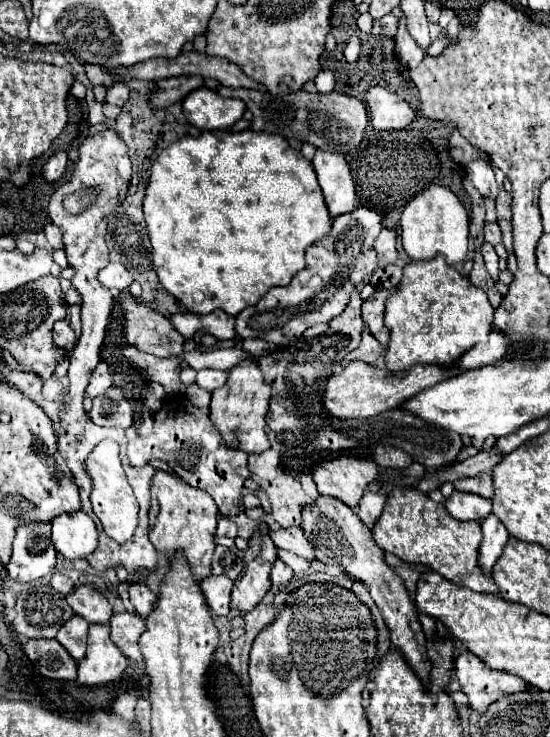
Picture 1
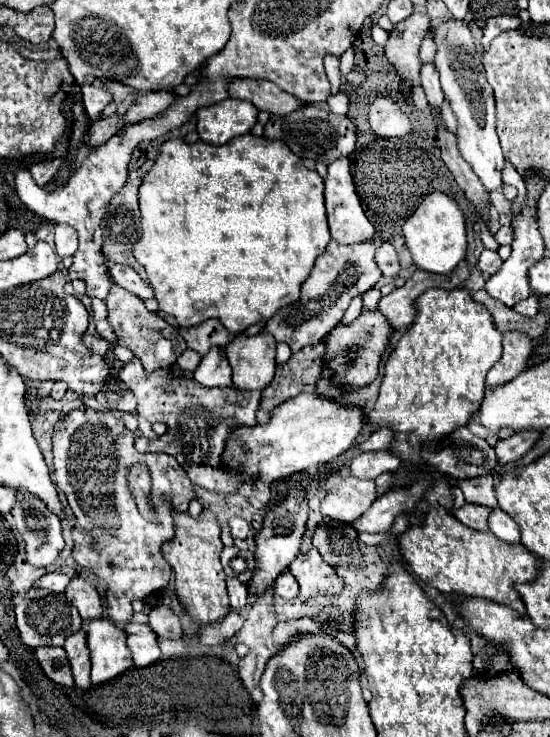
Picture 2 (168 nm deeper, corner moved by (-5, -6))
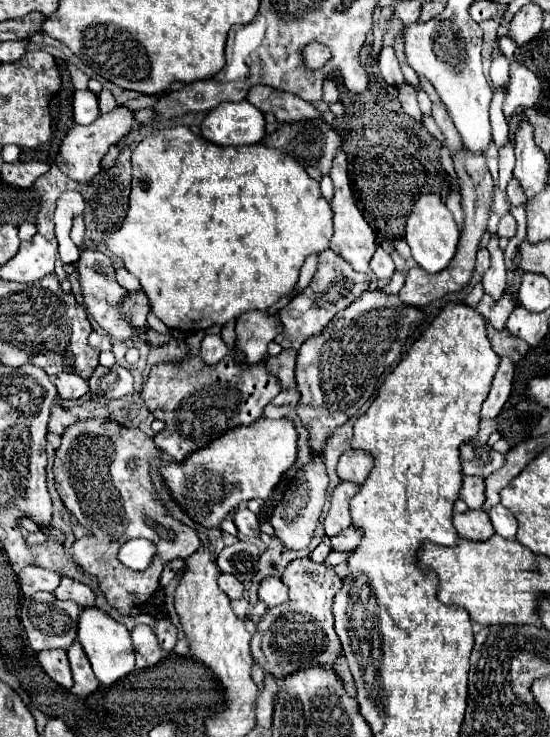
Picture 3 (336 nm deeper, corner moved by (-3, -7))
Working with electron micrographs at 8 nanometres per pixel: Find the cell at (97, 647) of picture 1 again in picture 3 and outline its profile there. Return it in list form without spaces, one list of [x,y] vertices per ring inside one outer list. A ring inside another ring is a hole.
[[[96,607],[82,609],[78,621],[78,641],[82,643],[90,659],[90,665],[94,669],[94,675],[102,685],[112,685],[114,681],[126,677],[134,669],[134,647],[132,647],[130,631],[122,623],[114,621],[108,613]]]

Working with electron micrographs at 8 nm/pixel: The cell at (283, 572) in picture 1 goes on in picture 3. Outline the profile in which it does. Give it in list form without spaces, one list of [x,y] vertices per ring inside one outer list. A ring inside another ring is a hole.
[[[268,577],[260,583],[260,589],[258,589],[258,597],[262,601],[268,603],[268,607],[276,607],[276,605],[282,605],[288,601],[288,589],[286,585],[276,579],[276,577]]]

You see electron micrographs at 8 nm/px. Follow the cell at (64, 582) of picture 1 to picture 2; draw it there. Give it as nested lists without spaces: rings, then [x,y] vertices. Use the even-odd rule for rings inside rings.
[[[46,572],[42,578],[38,578],[34,582],[34,588],[48,588],[52,592],[64,592],[64,588],[68,586],[70,578],[66,574],[60,572]]]

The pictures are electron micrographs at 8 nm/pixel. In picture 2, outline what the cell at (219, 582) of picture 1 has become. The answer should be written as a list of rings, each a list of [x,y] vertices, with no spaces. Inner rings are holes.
[[[226,578],[226,588],[228,588],[228,596],[230,596],[230,610],[242,612],[246,606],[246,598],[248,598],[246,586],[240,584],[236,578]]]

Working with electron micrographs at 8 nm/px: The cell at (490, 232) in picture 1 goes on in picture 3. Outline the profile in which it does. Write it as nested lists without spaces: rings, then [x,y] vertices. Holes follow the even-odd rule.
[[[506,213],[498,223],[498,237],[512,239],[514,235],[516,235],[516,219],[510,213]]]

